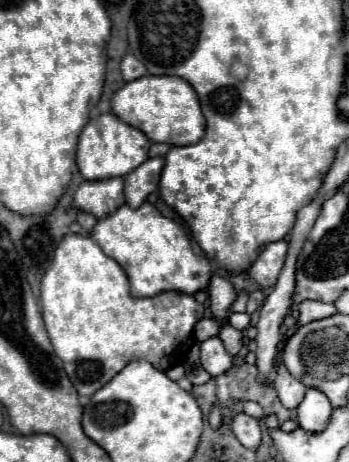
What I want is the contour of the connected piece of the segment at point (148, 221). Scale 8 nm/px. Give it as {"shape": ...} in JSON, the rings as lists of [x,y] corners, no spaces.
{"shape":[[[143,202],[139,208],[119,206],[113,214],[99,218],[91,236],[101,250],[119,262],[131,282],[131,294],[137,298],[157,296],[165,290],[195,294],[203,290],[211,278],[211,262],[203,254],[193,252],[193,242],[183,224],[163,216],[153,204]]]}

